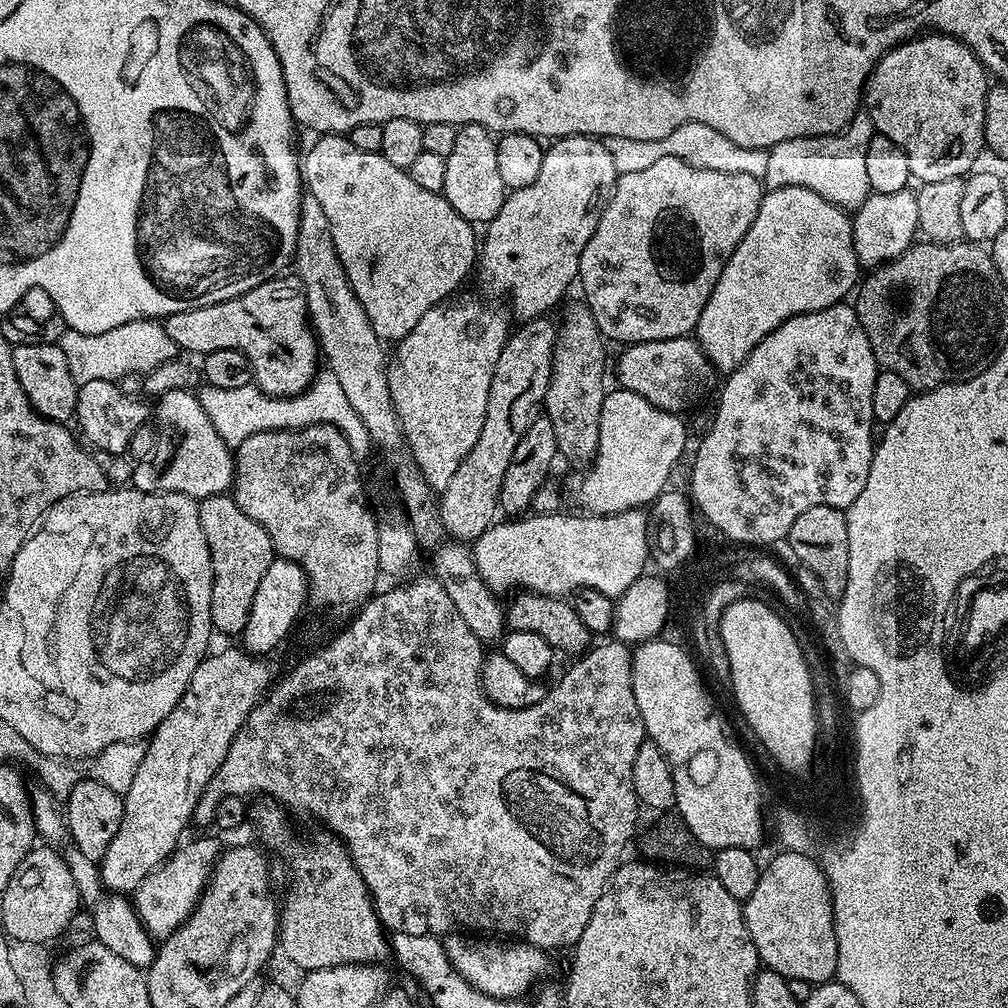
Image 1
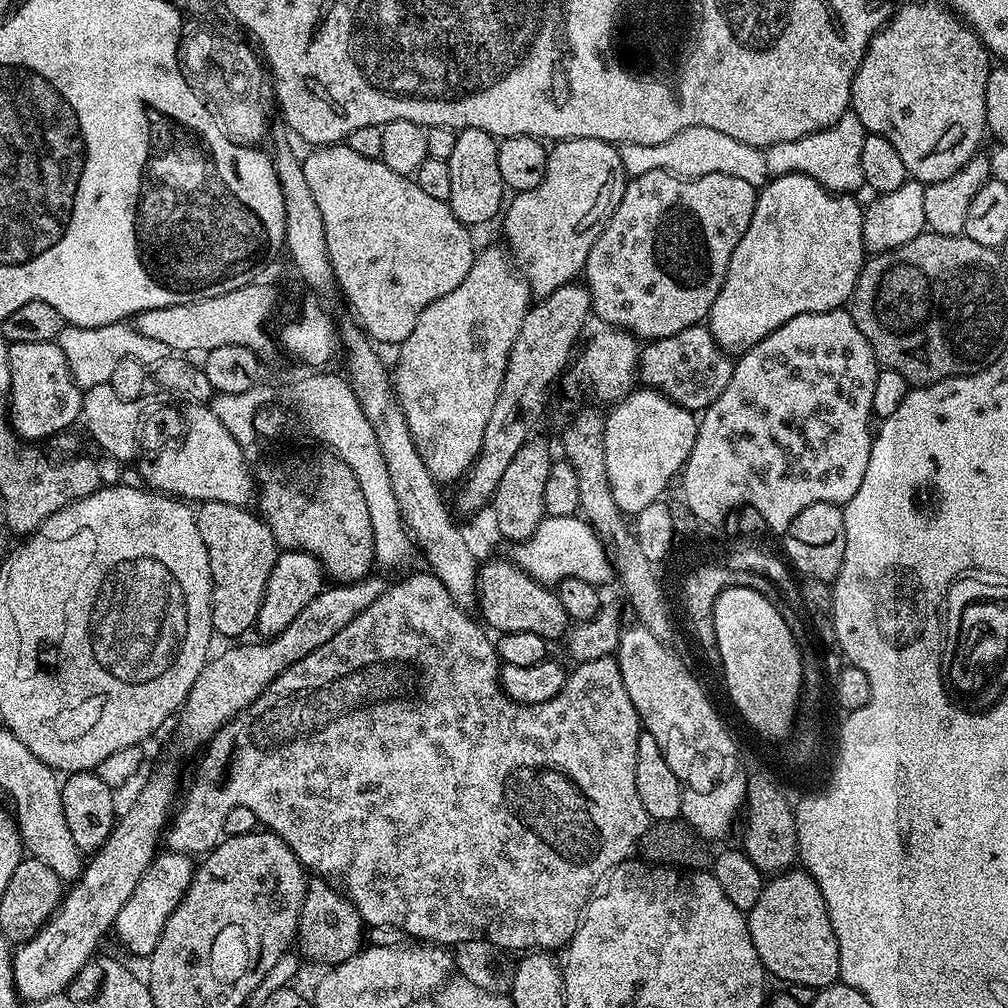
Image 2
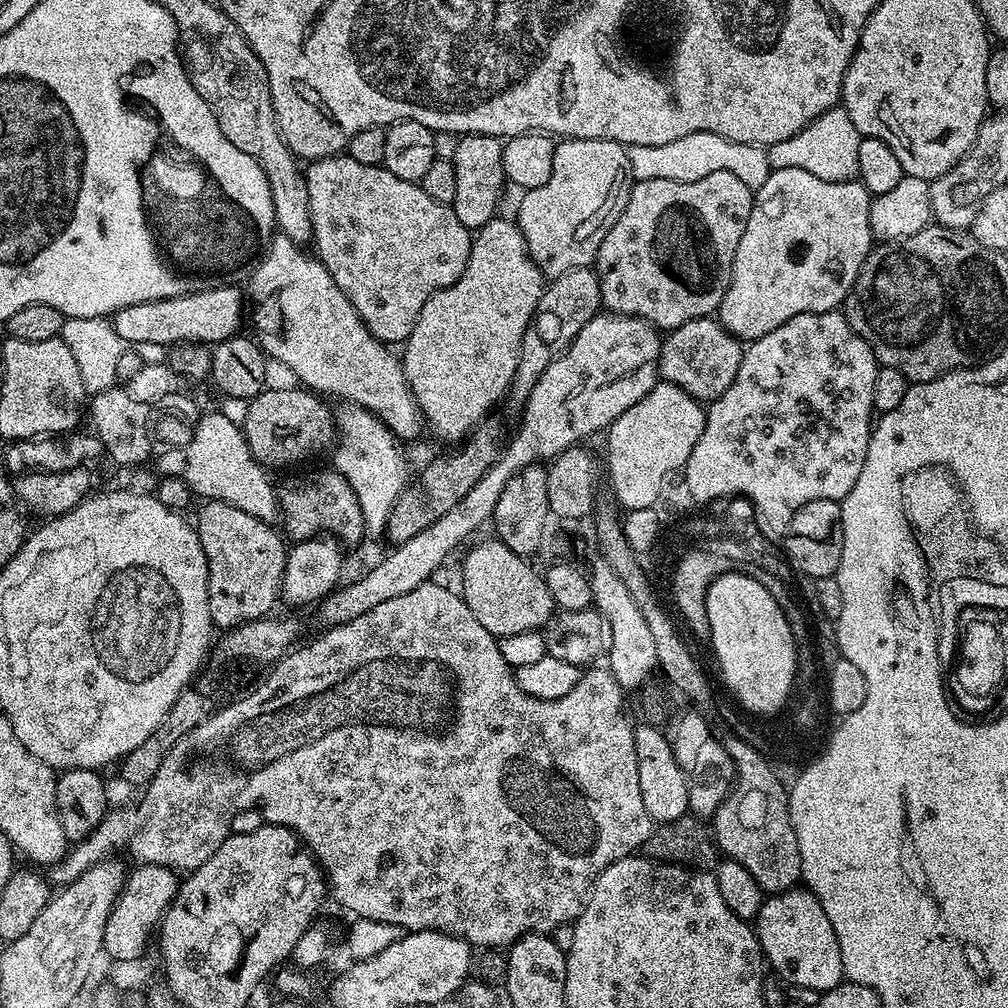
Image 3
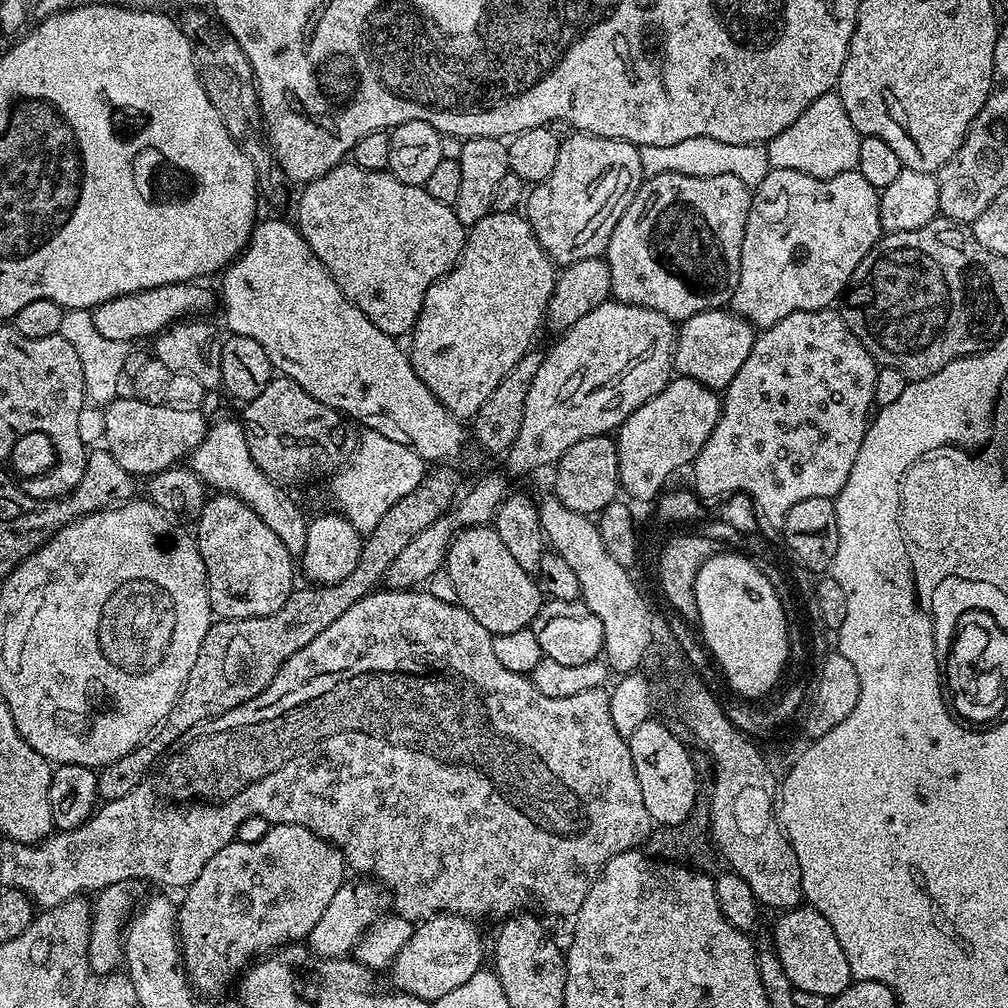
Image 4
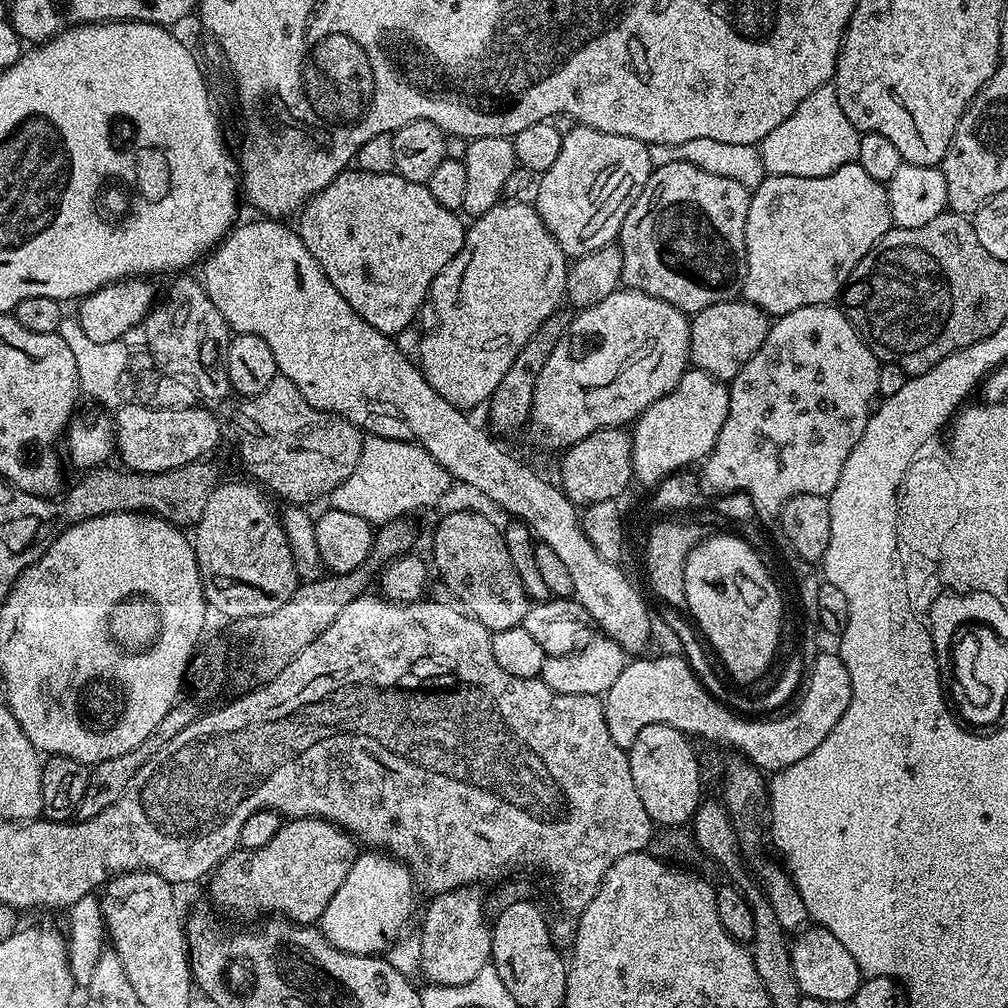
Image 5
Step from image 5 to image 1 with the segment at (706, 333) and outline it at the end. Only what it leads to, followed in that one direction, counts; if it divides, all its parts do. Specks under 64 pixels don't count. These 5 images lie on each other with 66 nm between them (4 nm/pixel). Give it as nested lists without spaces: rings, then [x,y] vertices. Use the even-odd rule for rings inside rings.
[[[691,335],[630,344],[621,352],[624,353],[616,364],[616,372],[620,375],[619,387],[634,394],[642,394],[642,398],[646,398],[646,402],[656,408],[684,414],[687,408],[694,407],[703,396],[710,395],[712,387],[713,392],[717,387],[717,370],[706,358],[700,343]]]

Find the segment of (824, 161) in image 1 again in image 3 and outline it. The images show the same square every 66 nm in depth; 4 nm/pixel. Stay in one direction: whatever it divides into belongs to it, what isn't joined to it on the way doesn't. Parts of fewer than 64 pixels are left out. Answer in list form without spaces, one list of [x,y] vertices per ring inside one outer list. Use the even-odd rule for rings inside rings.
[[[842,106],[826,110],[814,122],[807,124],[794,138],[786,138],[786,142],[767,145],[768,157],[773,168],[797,168],[814,174],[814,178],[822,178],[826,182],[843,182],[857,179],[858,146],[862,137],[854,122],[850,122],[850,114]]]

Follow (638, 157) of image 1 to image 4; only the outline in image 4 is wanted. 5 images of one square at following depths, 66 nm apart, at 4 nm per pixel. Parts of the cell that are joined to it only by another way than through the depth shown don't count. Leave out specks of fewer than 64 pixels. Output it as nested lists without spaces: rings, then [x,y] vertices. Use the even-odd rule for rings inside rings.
[[[699,136],[698,138],[686,138],[683,142],[674,142],[674,146],[639,146],[639,150],[645,177],[657,176],[658,174],[686,174],[694,178],[710,178],[718,174],[730,174],[734,178],[738,178],[738,182],[742,182],[747,188],[754,190],[770,171],[768,149],[759,144],[718,142],[718,138]]]

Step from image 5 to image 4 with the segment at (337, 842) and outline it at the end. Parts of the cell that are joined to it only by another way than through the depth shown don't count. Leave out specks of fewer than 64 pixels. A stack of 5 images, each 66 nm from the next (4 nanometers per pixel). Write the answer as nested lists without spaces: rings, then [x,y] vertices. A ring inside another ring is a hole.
[[[274,824],[266,835],[258,838],[258,842],[235,839],[231,844],[222,846],[222,850],[202,866],[202,874],[188,885],[183,893],[184,901],[178,904],[176,927],[189,984],[197,993],[216,996],[226,991],[232,979],[257,958],[283,948],[285,944],[303,941],[310,930],[314,930],[318,918],[322,918],[326,906],[330,906],[334,894],[344,887],[344,872],[344,855],[330,842],[318,838],[318,834],[306,830],[306,826],[297,824]]]

